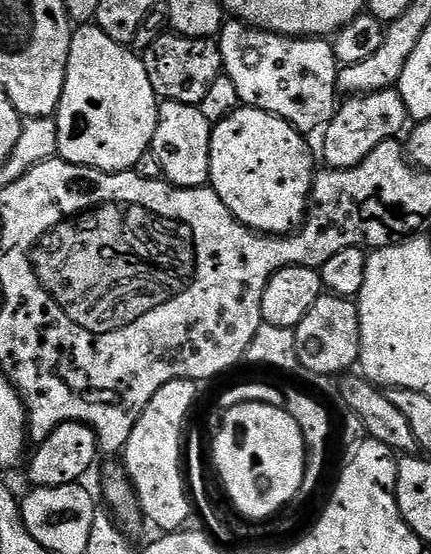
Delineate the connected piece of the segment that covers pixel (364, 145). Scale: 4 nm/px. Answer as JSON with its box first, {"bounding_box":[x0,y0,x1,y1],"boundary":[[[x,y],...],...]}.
{"bounding_box":[321,88,407,168],"boundary":[[[385,88],[367,96],[351,96],[343,99],[333,118],[321,133],[322,156],[326,159],[325,167],[351,168],[364,162],[364,158],[368,158],[368,154],[372,154],[372,150],[380,146],[380,142],[395,139],[399,135],[398,131],[402,127],[405,129],[407,124],[406,107],[394,88]]]}

